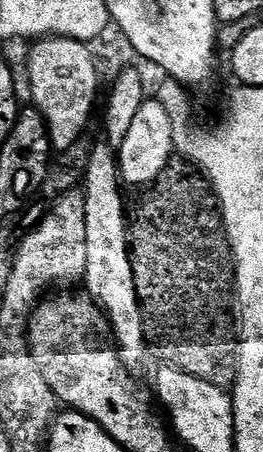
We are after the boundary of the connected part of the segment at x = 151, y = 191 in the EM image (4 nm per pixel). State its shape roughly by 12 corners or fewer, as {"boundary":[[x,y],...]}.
{"boundary":[[171,158],[128,212],[149,351],[238,376],[236,256],[207,173]]}

